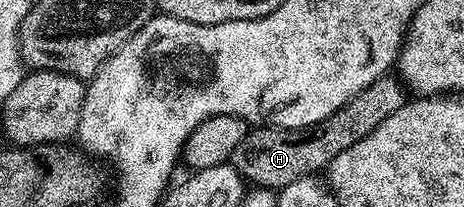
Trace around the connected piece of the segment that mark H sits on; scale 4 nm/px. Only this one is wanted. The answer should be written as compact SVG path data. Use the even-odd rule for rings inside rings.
M395 75L379 76L366 90L362 90L350 102L346 102L337 112L330 114L322 122L305 128L269 128L256 126L249 131L248 137L234 150L231 163L239 170L249 185L258 188L279 190L298 182L298 178L311 176L327 169L342 150L350 150L354 142L362 142L378 122L390 118L394 110L406 103L405 85Z

